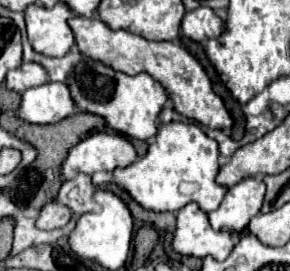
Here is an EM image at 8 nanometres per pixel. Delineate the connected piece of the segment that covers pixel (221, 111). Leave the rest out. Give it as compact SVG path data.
M74 16L68 20L68 26L74 32L74 40L78 50L92 60L98 60L102 64L108 64L110 68L126 74L138 74L138 72L148 72L154 80L158 80L164 90L168 92L170 100L174 102L174 110L202 126L208 128L230 128L232 118L222 104L222 100L214 94L212 82L206 76L204 68L200 62L178 42L150 42L138 34L132 34L128 30L112 30L108 24L96 18L84 18L84 16Z

